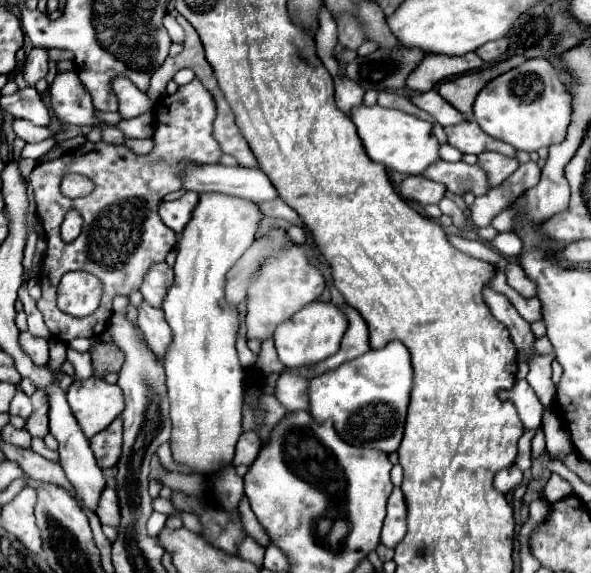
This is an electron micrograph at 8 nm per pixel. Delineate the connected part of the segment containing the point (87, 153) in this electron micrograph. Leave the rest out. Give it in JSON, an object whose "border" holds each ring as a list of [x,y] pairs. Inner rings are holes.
{"border":[[[194,78],[190,84],[180,86],[174,94],[164,96],[154,106],[154,148],[150,154],[137,155],[122,146],[112,146],[106,142],[86,142],[84,146],[62,154],[56,160],[38,162],[30,174],[32,188],[38,204],[38,218],[46,232],[48,250],[42,264],[42,274],[48,284],[42,286],[42,298],[36,302],[44,316],[44,322],[52,336],[62,342],[70,342],[78,336],[92,338],[100,336],[112,314],[112,298],[122,294],[128,296],[140,282],[152,264],[164,262],[166,254],[176,244],[176,234],[168,230],[160,216],[158,204],[162,198],[182,188],[182,172],[188,162],[192,164],[218,164],[222,150],[212,136],[212,122],[216,118],[216,100],[210,90]],[[66,174],[82,174],[94,182],[92,194],[84,198],[66,198],[60,192],[60,182]],[[70,208],[78,208],[84,216],[84,226],[74,242],[64,244],[60,238],[60,224]],[[86,270],[98,276],[104,284],[102,302],[92,316],[72,318],[64,316],[56,306],[56,286],[66,272]]]}

